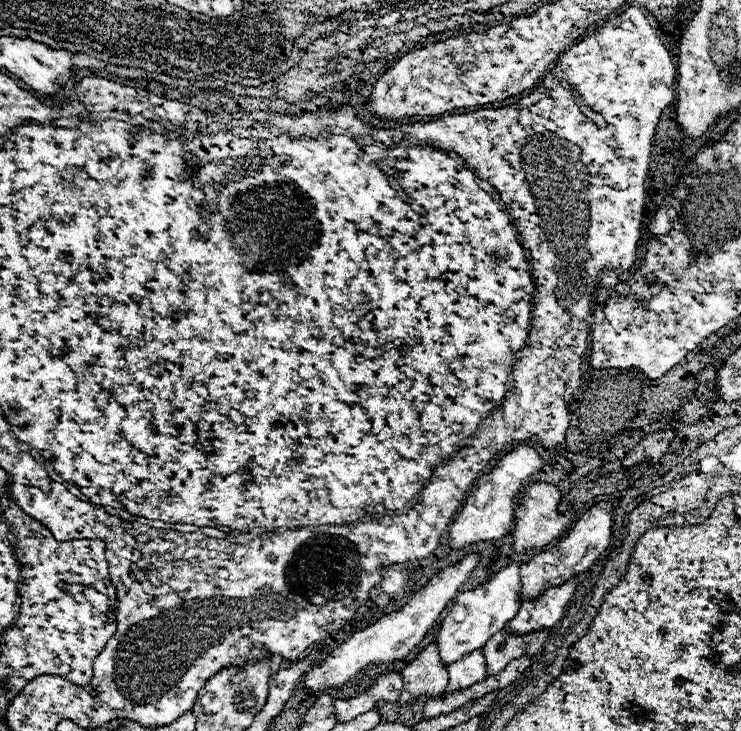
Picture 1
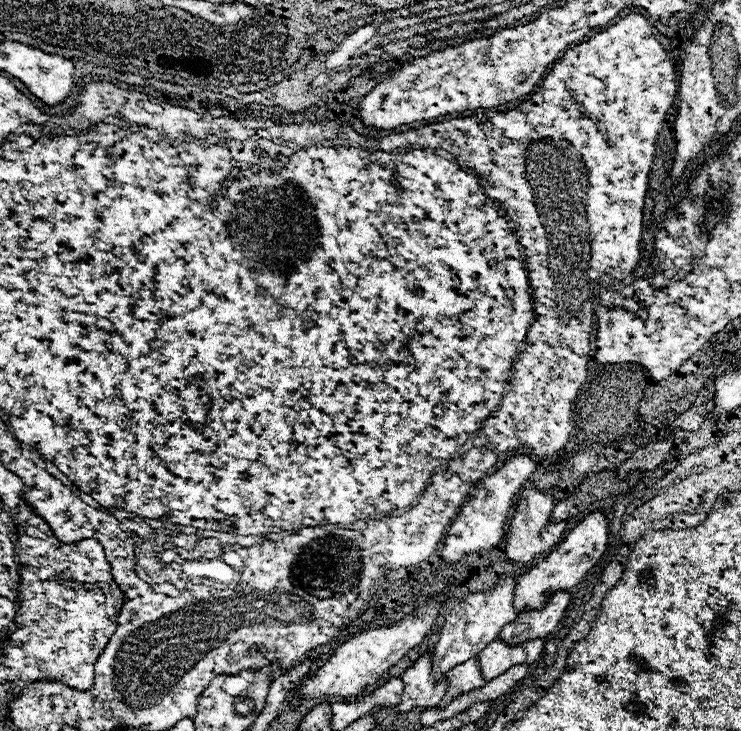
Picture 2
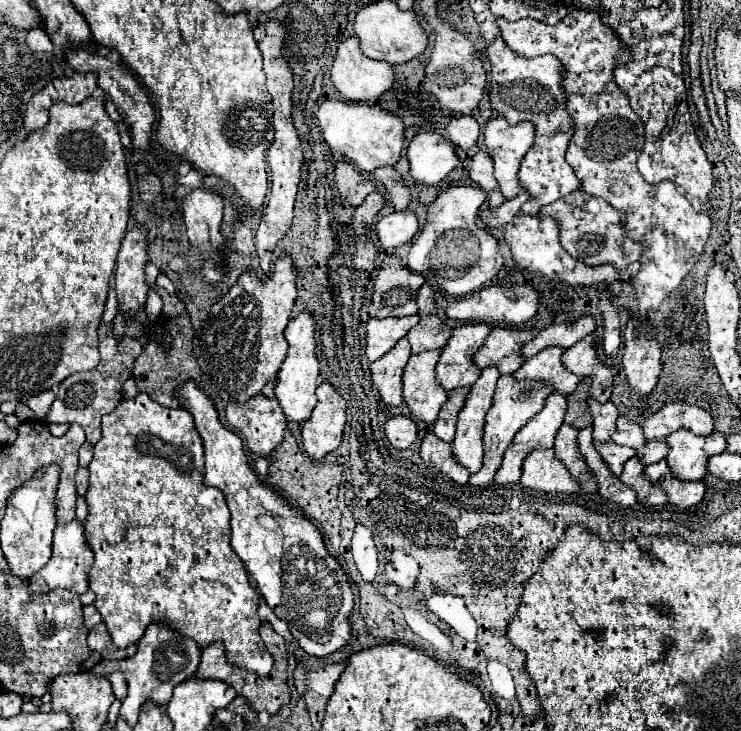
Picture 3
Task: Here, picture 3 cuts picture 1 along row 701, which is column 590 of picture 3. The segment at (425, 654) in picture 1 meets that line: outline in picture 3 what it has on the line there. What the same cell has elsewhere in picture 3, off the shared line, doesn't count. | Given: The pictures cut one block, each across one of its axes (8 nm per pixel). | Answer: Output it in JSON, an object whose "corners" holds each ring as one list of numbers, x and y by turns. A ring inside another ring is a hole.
{"corners":[[588,400,588,408,590,408,590,414,594,418,594,440,598,442,608,442,610,440,610,432,614,432,614,426,616,426,616,406,608,400,606,404,600,404,596,400]]}

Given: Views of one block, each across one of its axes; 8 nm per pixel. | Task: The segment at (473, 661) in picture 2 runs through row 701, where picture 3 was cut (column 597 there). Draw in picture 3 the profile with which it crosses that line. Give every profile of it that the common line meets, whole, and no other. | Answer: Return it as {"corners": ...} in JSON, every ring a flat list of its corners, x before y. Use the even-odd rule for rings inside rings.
{"corners":[[596,442,594,448,604,458,604,462,608,464,608,468,610,468,610,472,614,476,620,476,622,474,622,468,624,468,624,462,634,456,634,450,632,448,618,446,614,442]]}

